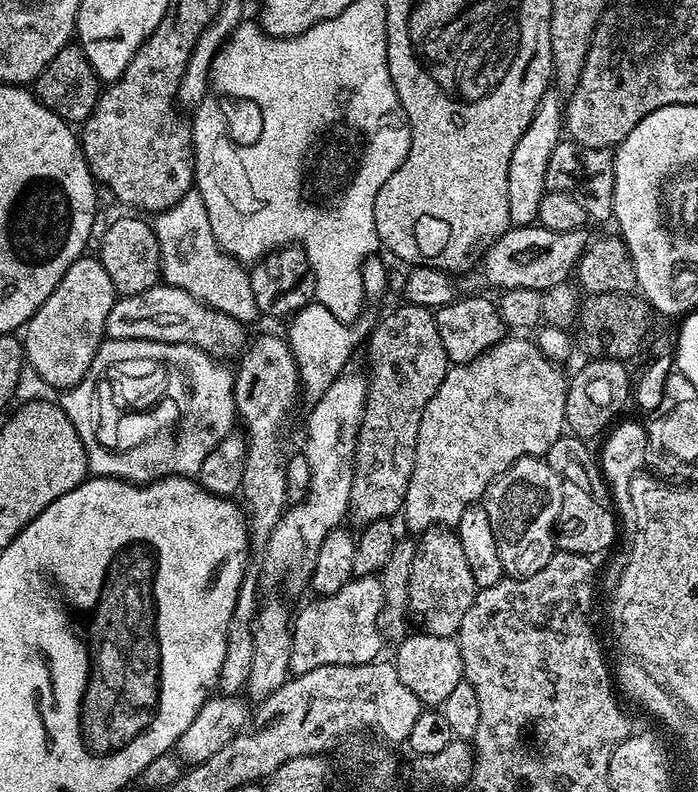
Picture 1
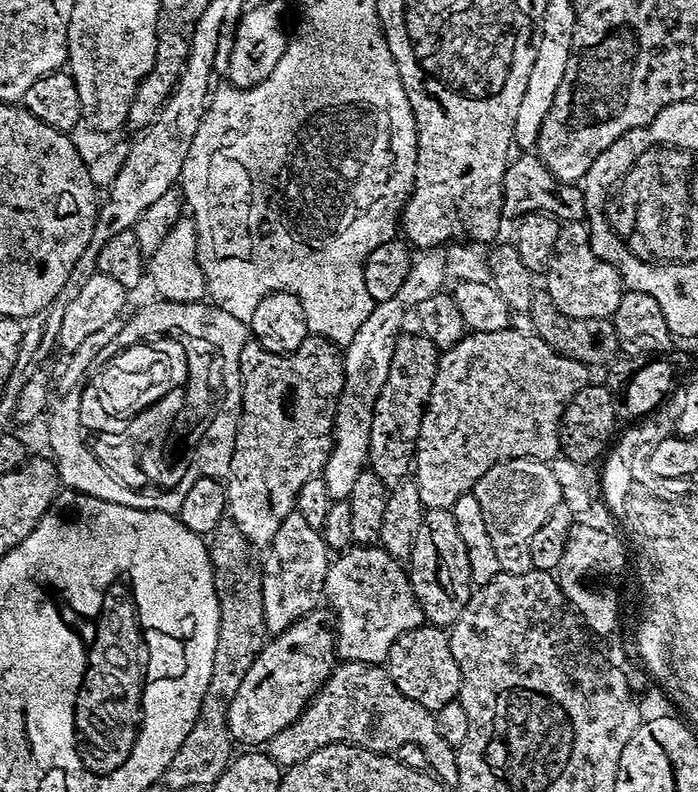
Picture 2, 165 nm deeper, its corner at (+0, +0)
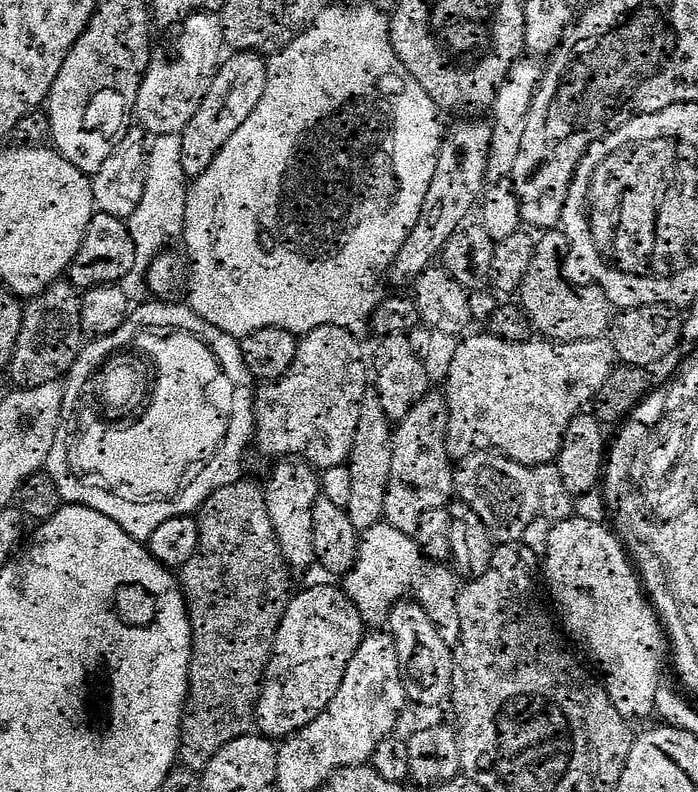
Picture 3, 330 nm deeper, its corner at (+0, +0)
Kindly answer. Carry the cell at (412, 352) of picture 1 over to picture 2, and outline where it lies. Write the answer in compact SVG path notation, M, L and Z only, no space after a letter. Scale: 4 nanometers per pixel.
M423 334L401 336L394 346L394 358L390 362L390 374L386 374L386 386L378 394L378 402L374 402L374 422L370 422L370 450L368 451L368 468L385 482L400 482L409 475L416 454L416 439L422 426L422 414L428 405L430 390L434 386L434 374L438 370L441 349L430 342Z

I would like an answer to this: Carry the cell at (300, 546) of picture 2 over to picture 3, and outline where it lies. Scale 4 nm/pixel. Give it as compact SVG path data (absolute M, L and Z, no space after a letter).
M280 458L275 461L268 484L264 488L266 510L270 514L270 526L278 538L280 552L289 569L313 567L316 564L314 554L314 530L312 529L312 511L314 498L318 495L318 472L310 464L299 458Z

